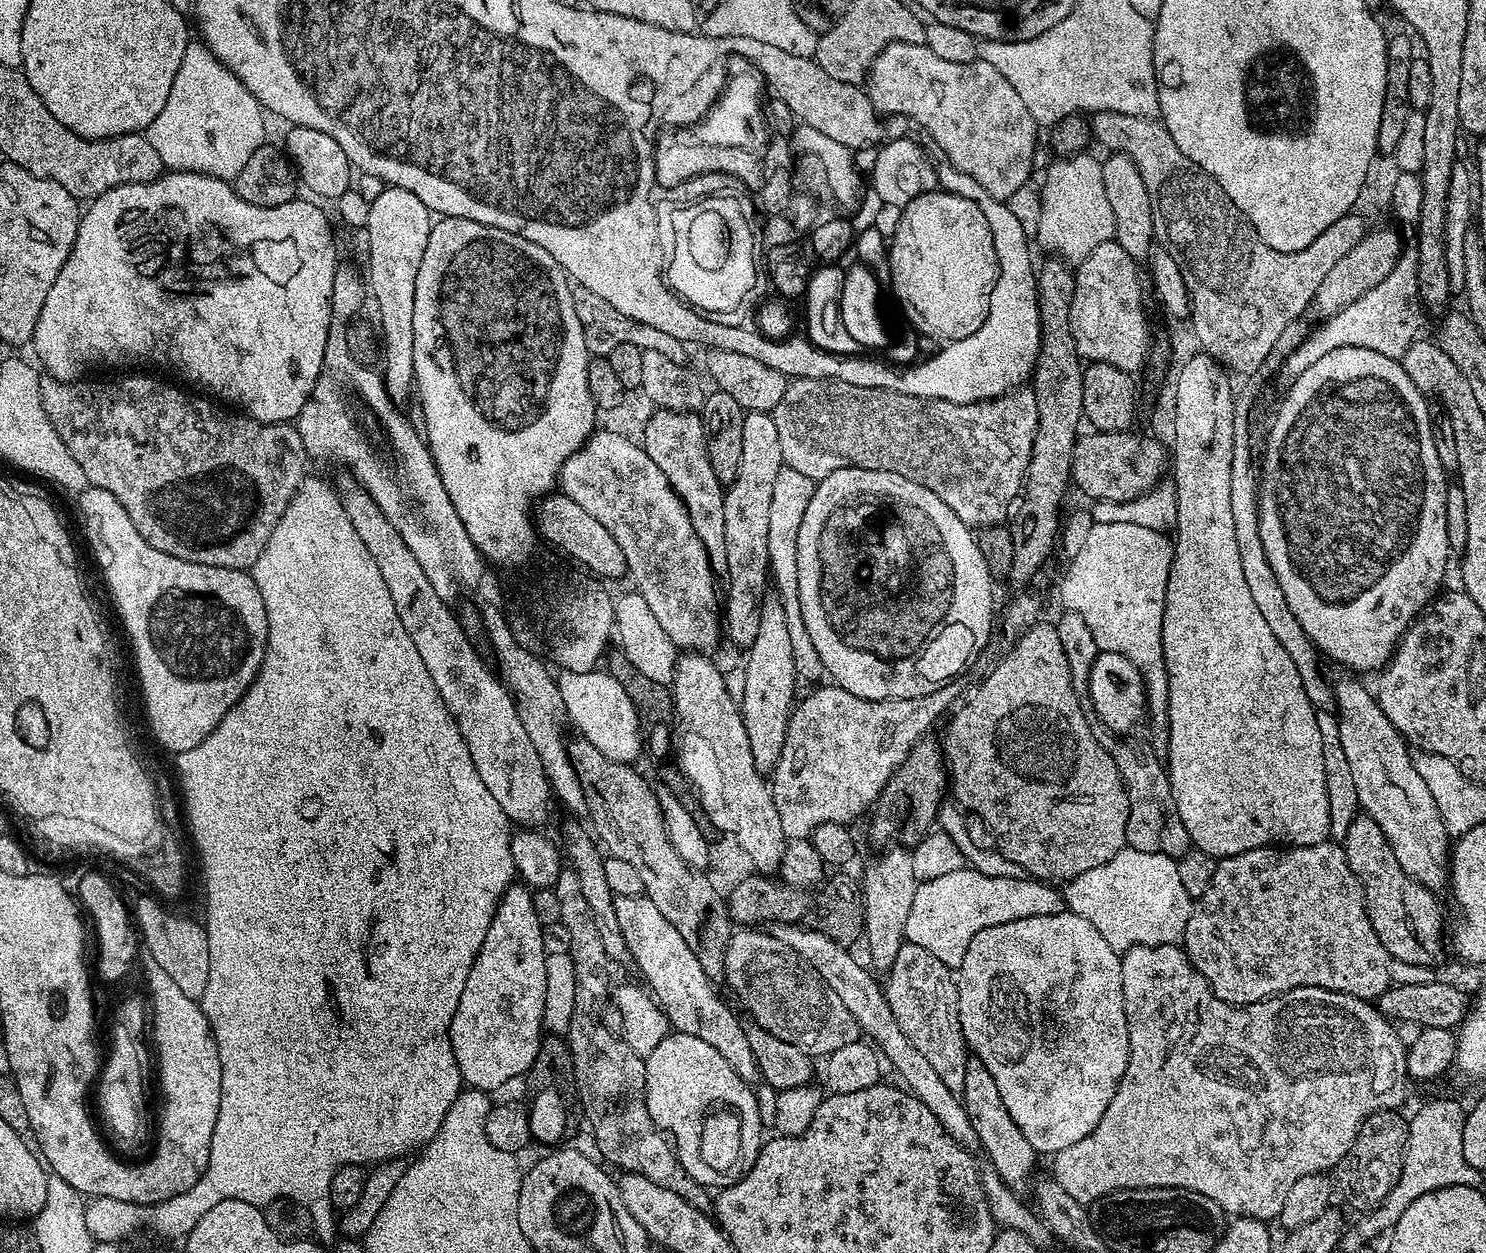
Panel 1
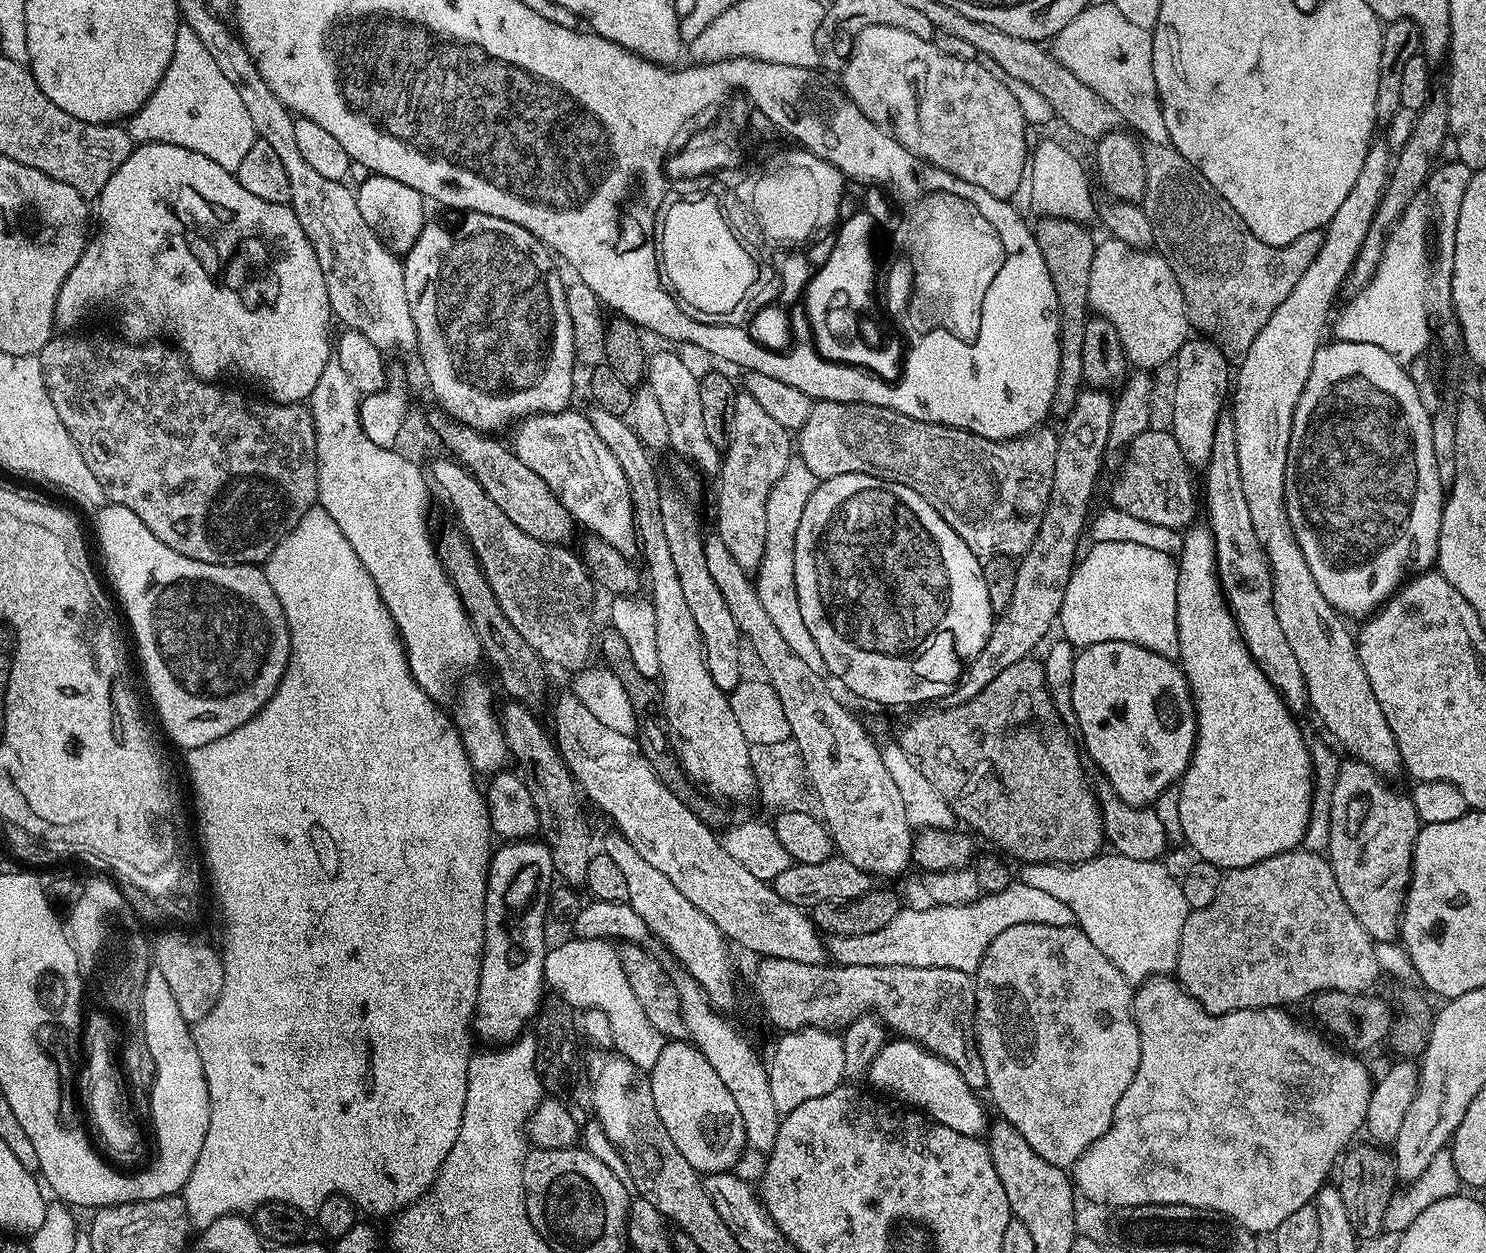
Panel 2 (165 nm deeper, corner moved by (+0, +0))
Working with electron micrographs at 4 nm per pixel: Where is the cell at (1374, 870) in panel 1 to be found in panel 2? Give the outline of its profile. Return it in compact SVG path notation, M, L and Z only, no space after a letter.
M1348 758L1341 763L1338 778L1334 785L1333 802L1330 805L1330 846L1326 853L1328 865L1334 870L1334 882L1338 882L1338 890L1342 890L1342 898L1346 898L1346 906L1350 906L1350 910L1354 914L1354 918L1358 918L1362 930L1366 930L1366 934L1370 934L1373 941L1376 942L1382 940L1395 941L1400 936L1401 912L1404 909L1404 902L1408 895L1408 884L1412 881L1412 845L1416 843L1422 827L1418 814L1414 810L1411 795L1407 791L1399 792L1398 789L1391 788L1388 784L1391 783L1385 777L1360 760Z

